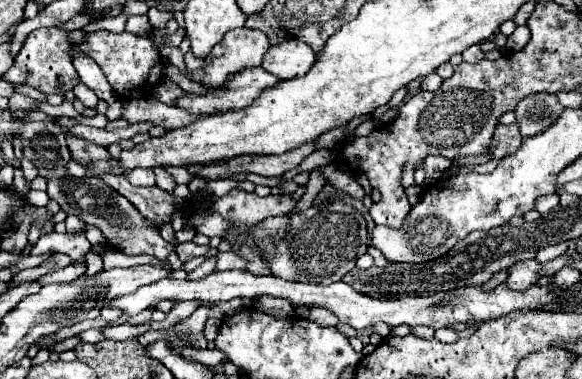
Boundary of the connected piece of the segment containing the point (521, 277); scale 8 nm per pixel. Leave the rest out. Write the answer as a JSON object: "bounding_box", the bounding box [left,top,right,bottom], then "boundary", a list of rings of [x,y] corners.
{"bounding_box":[506,260,542,290],"boundary":[[[520,260],[508,270],[506,284],[514,290],[526,290],[540,280],[540,268],[542,264],[538,260]]]}

